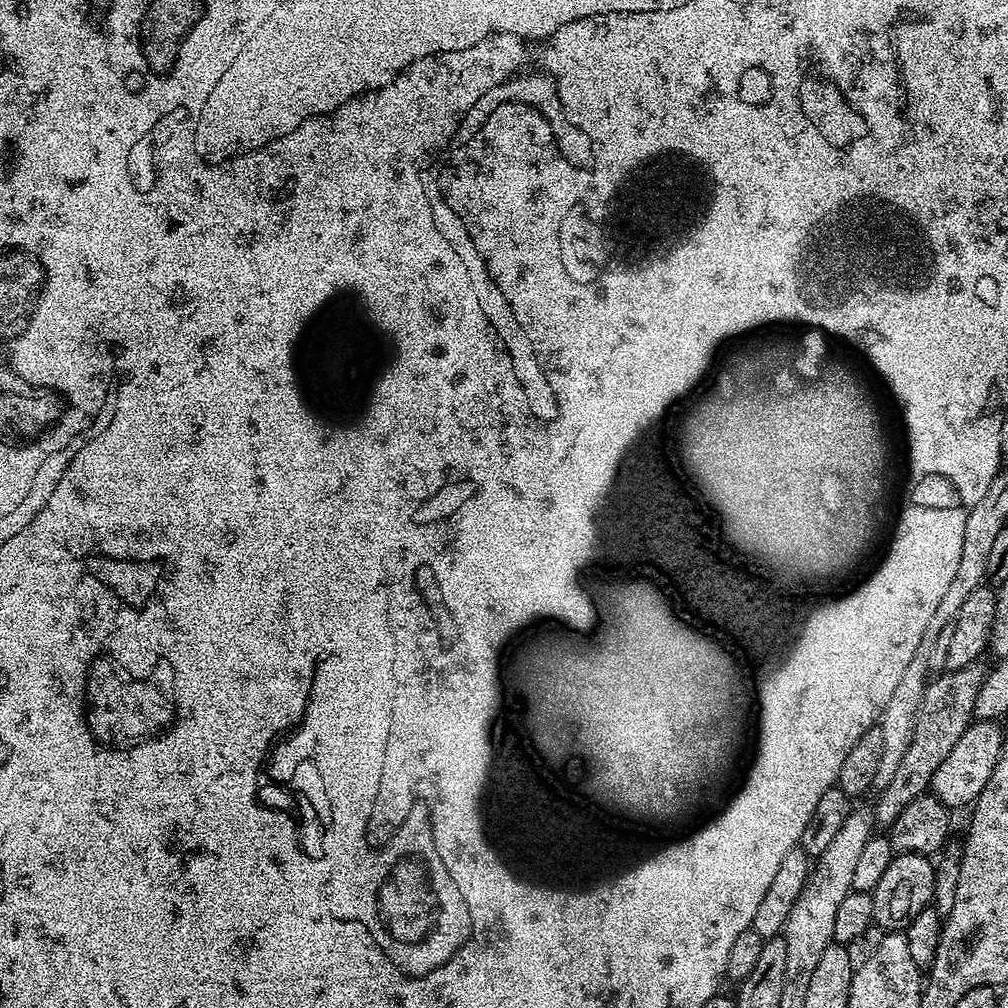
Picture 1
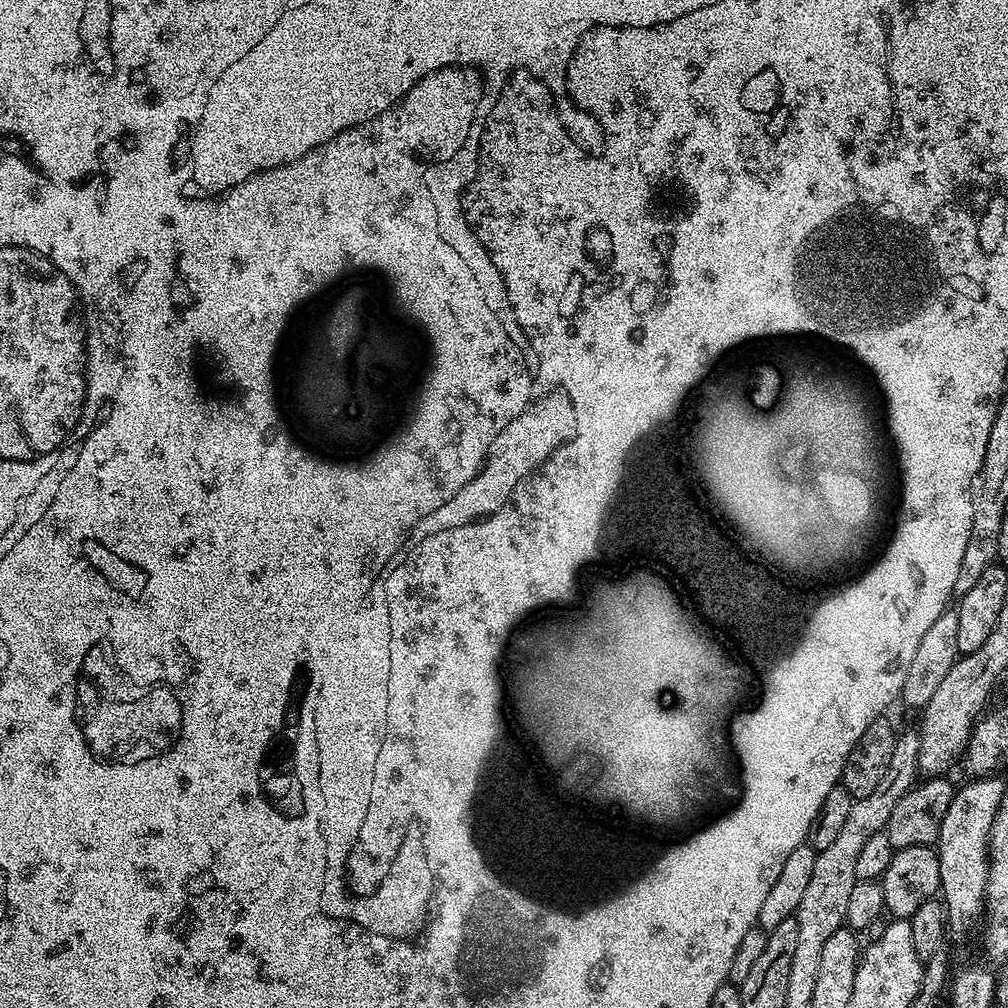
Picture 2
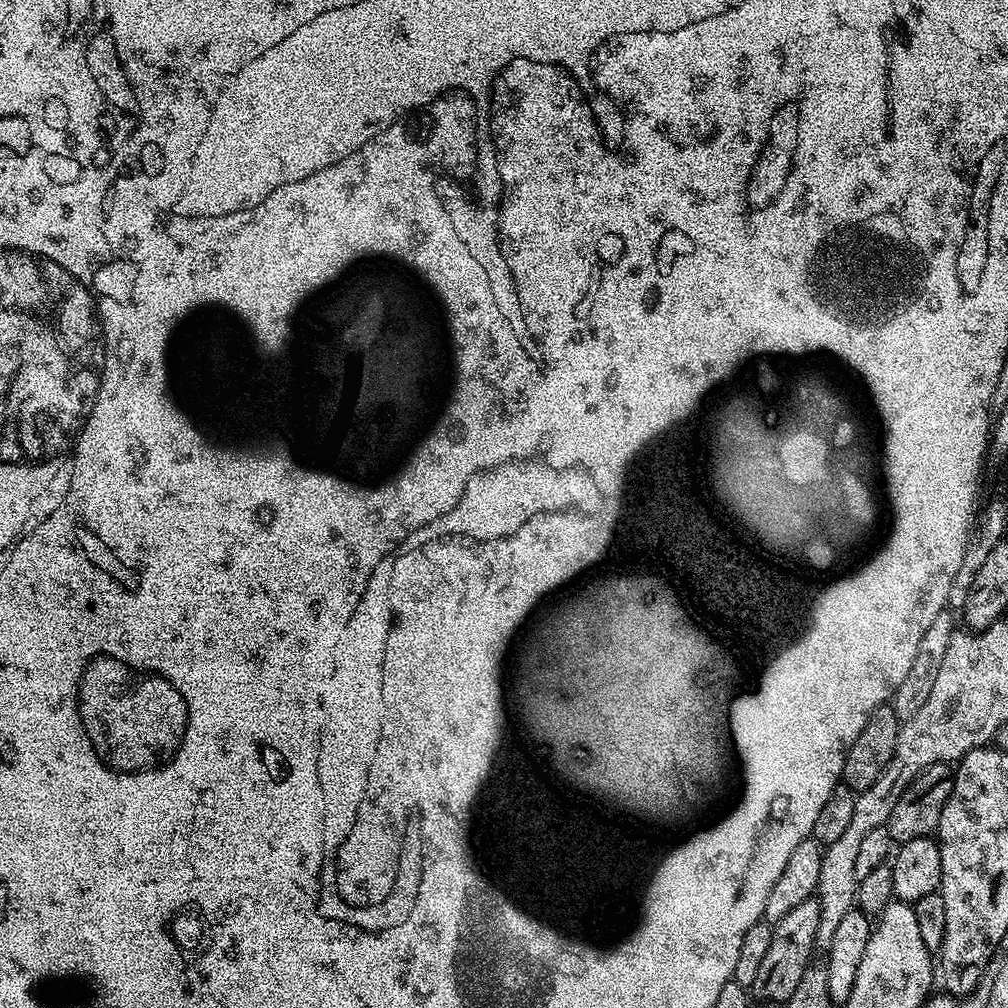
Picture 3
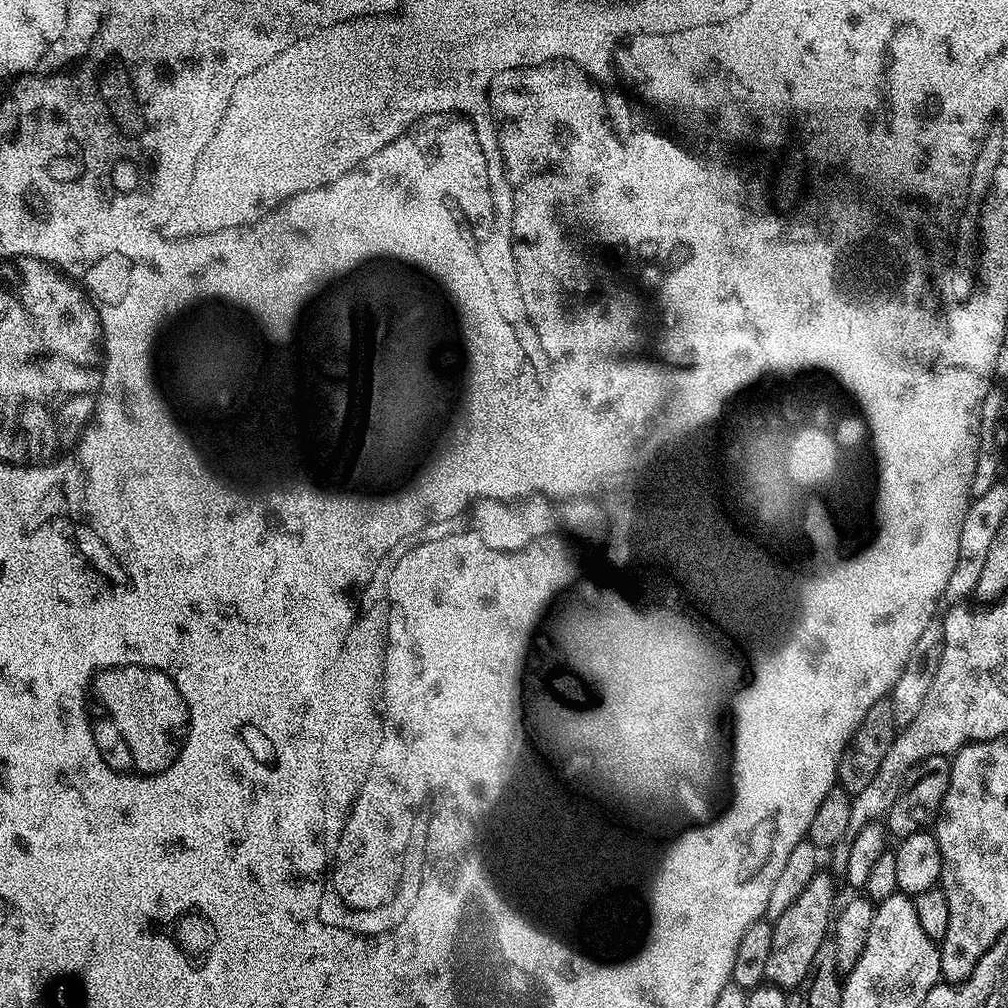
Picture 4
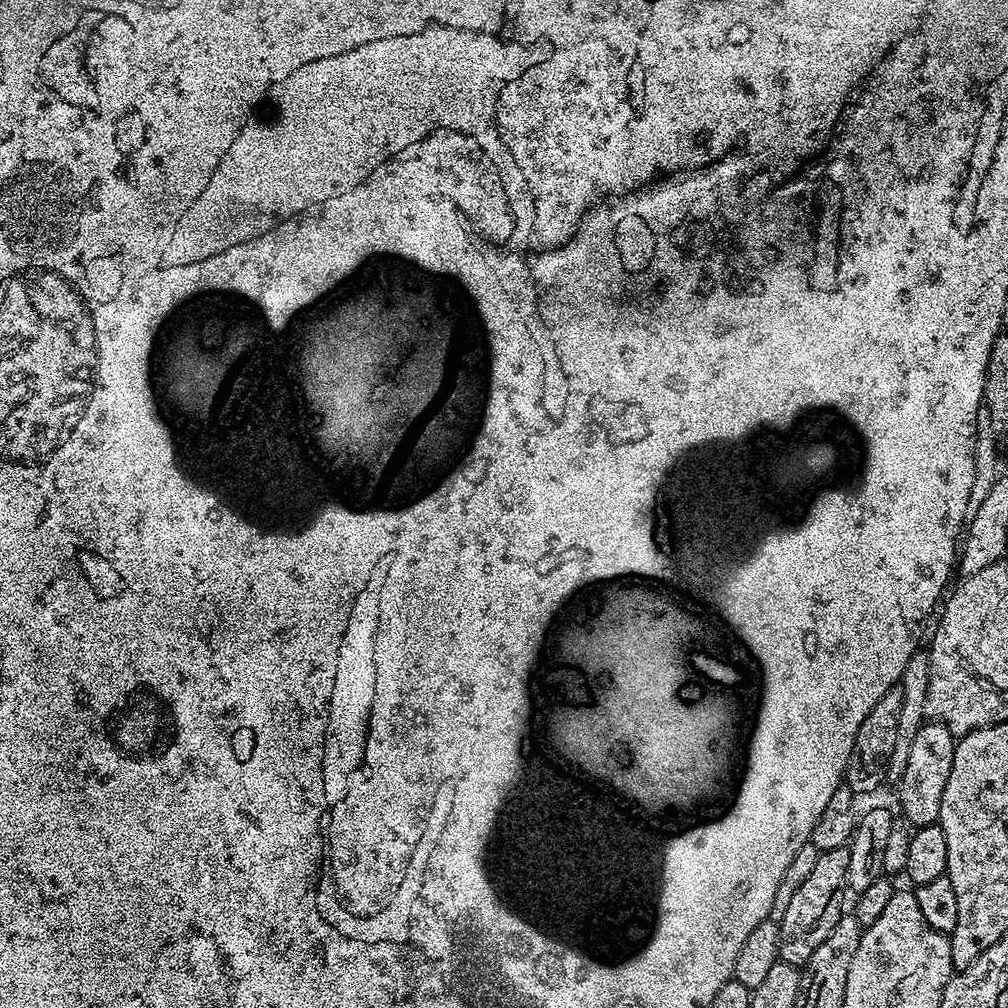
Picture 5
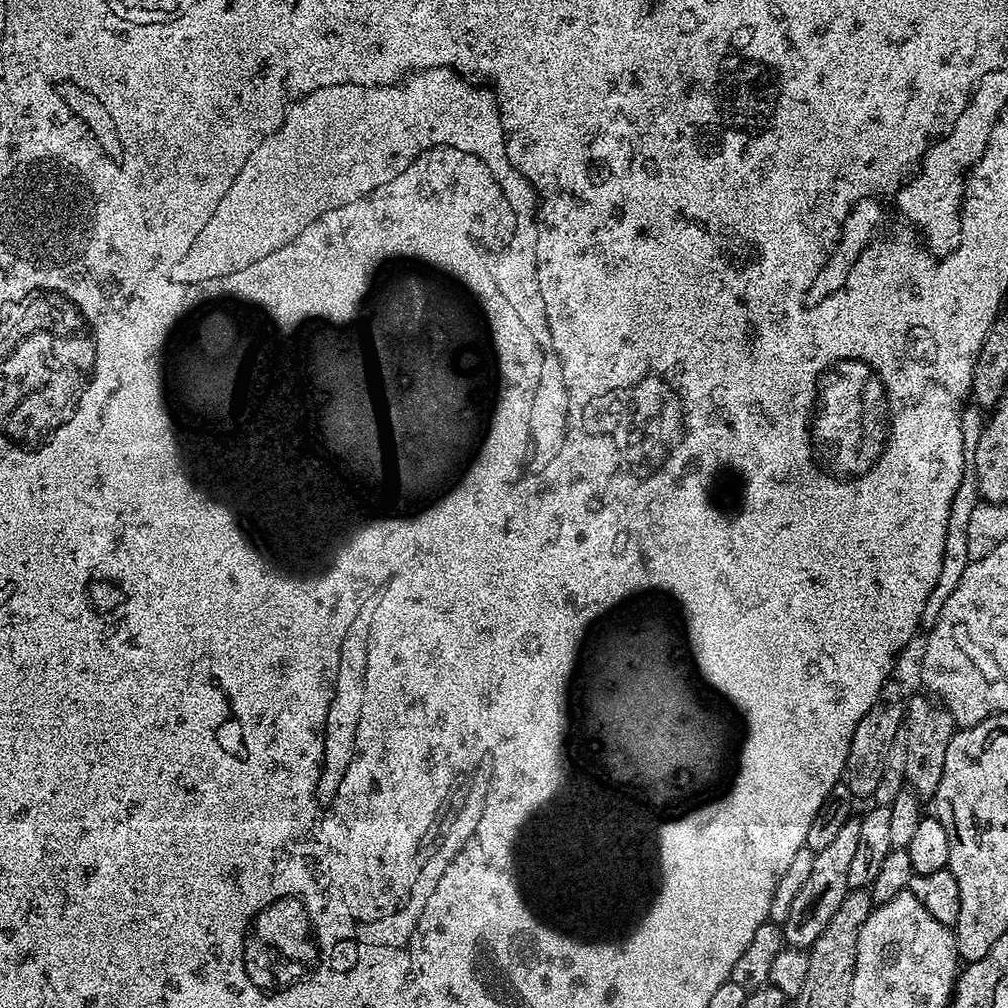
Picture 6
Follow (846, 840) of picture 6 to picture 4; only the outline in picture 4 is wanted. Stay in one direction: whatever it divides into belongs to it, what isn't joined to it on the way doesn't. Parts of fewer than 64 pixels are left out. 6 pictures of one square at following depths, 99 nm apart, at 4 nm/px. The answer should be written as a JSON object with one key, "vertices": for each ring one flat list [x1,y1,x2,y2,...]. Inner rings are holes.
{"vertices":[[821,870,810,878,806,890,772,924,774,942,770,942,770,959,766,962,765,981,785,990,795,990,810,974,810,962,818,954,818,946,829,935,834,924,834,913,838,908,836,900,836,880,827,870]]}

